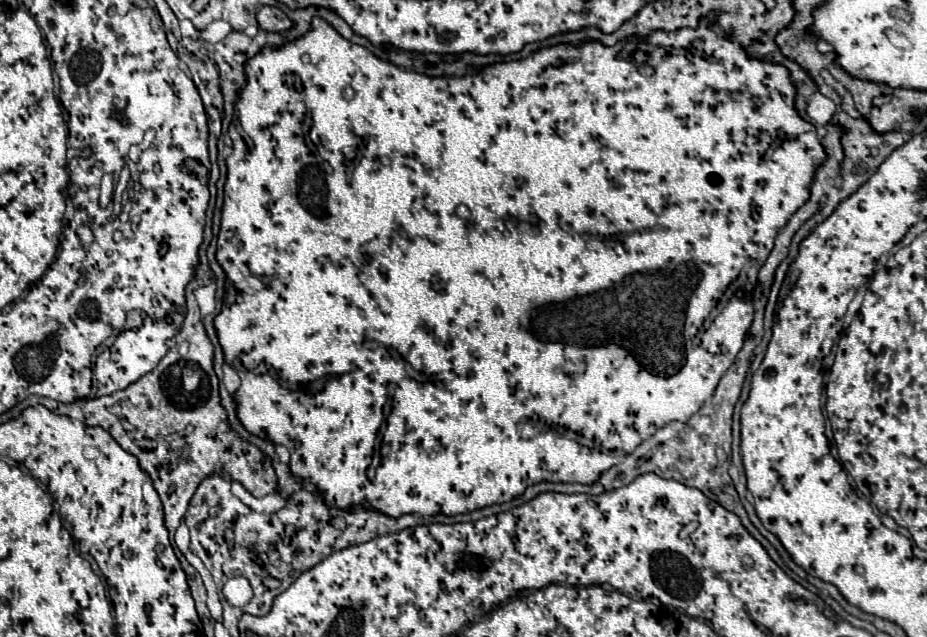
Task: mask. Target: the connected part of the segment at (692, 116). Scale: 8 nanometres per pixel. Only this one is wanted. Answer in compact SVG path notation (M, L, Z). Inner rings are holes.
M711 12L703 14L699 20L699 26L683 26L673 32L655 30L647 38L639 40L637 44L623 46L623 42L619 42L613 48L597 40L587 40L579 46L557 44L557 46L541 48L523 60L497 62L497 64L477 68L473 74L451 76L451 78L447 76L433 78L427 74L419 74L415 70L401 70L393 62L377 58L367 48L351 44L319 16L311 20L307 34L303 34L301 38L293 42L285 42L281 46L265 46L253 58L249 58L243 64L245 86L237 92L235 118L243 134L251 140L251 144L245 142L243 148L235 148L233 150L235 156L229 156L225 160L227 180L225 180L225 196L223 196L223 210L221 210L221 230L217 236L219 250L215 254L219 266L223 268L223 272L227 274L227 278L233 282L237 290L237 300L235 304L229 306L229 310L221 310L213 320L219 344L223 348L225 364L231 366L241 378L241 386L233 394L233 398L237 404L237 418L243 424L243 428L249 434L263 438L275 446L285 446L291 452L291 462L289 462L291 474L303 480L305 484L307 482L313 484L329 508L353 510L353 506L367 502L373 510L385 516L391 516L391 518L399 518L405 514L453 516L453 514L473 512L473 510L479 510L491 504L501 504L515 496L521 496L527 486L543 482L543 480L595 484L603 472L607 472L611 466L625 460L619 456L631 454L643 440L653 436L659 428L671 422L687 422L713 396L721 376L727 372L727 368L733 364L735 356L739 354L745 342L745 336L747 336L747 328L751 326L751 320L753 320L751 296L753 296L757 272L765 264L767 256L771 254L777 232L809 200L815 170L827 160L827 152L821 140L817 138L817 128L811 122L803 120L795 108L797 86L791 80L791 72L783 64L779 66L767 60L759 60L755 56L751 58L749 52L741 44L733 42L727 34L719 36L709 22L713 16L715 14ZM347 86L355 90L355 96L349 100L343 96L343 90ZM305 122L311 124L309 136L311 136L311 142L315 144L315 152L311 152L305 144ZM459 204L465 204L469 208L471 216L467 220L455 214L455 208ZM281 378L283 378L283 384L293 386L289 388L289 396L281 396Z

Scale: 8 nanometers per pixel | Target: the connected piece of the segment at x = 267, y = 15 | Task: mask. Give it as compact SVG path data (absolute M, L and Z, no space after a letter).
M263 6L257 12L257 22L263 30L271 30L271 32L281 32L291 28L291 20L277 6Z

